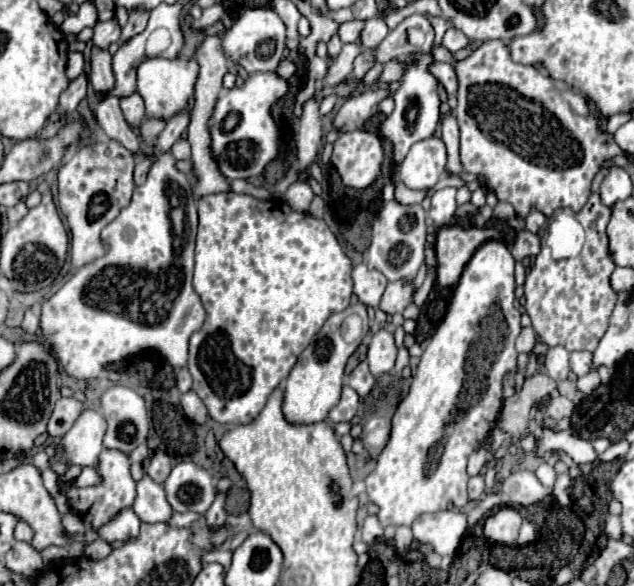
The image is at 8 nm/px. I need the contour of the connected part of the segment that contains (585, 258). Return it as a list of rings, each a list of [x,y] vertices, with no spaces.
[[[594,193],[580,213],[568,211],[568,215],[572,215],[584,227],[584,245],[576,257],[554,259],[550,245],[546,241],[542,243],[542,251],[526,275],[524,307],[532,319],[534,331],[548,347],[562,345],[568,351],[594,351],[608,329],[608,321],[616,305],[616,293],[610,287],[610,275],[616,265],[608,255],[606,243],[610,207],[602,205],[600,195]]]

